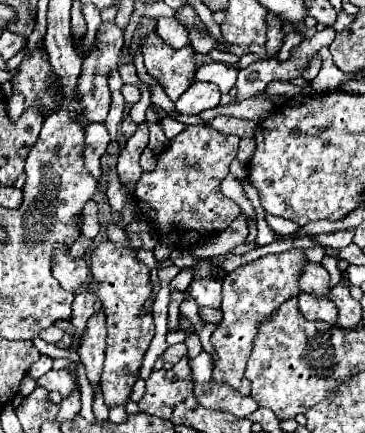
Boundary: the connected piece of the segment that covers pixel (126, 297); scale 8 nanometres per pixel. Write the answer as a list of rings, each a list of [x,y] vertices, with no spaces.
[[[110,240],[102,242],[92,250],[92,290],[96,292],[96,298],[102,300],[102,308],[106,312],[106,324],[108,324],[108,336],[106,336],[106,360],[102,370],[102,392],[108,406],[126,404],[130,398],[132,386],[138,378],[138,370],[142,366],[142,356],[154,336],[154,324],[152,316],[142,312],[142,304],[152,294],[150,284],[150,270],[140,264],[134,254]]]

